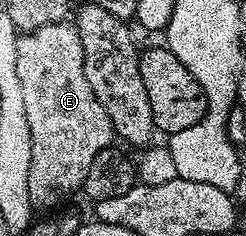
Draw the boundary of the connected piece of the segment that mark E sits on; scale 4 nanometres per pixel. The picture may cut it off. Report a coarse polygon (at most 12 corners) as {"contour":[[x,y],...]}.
{"contour":[[71,21],[16,39],[33,211],[113,145]]}

